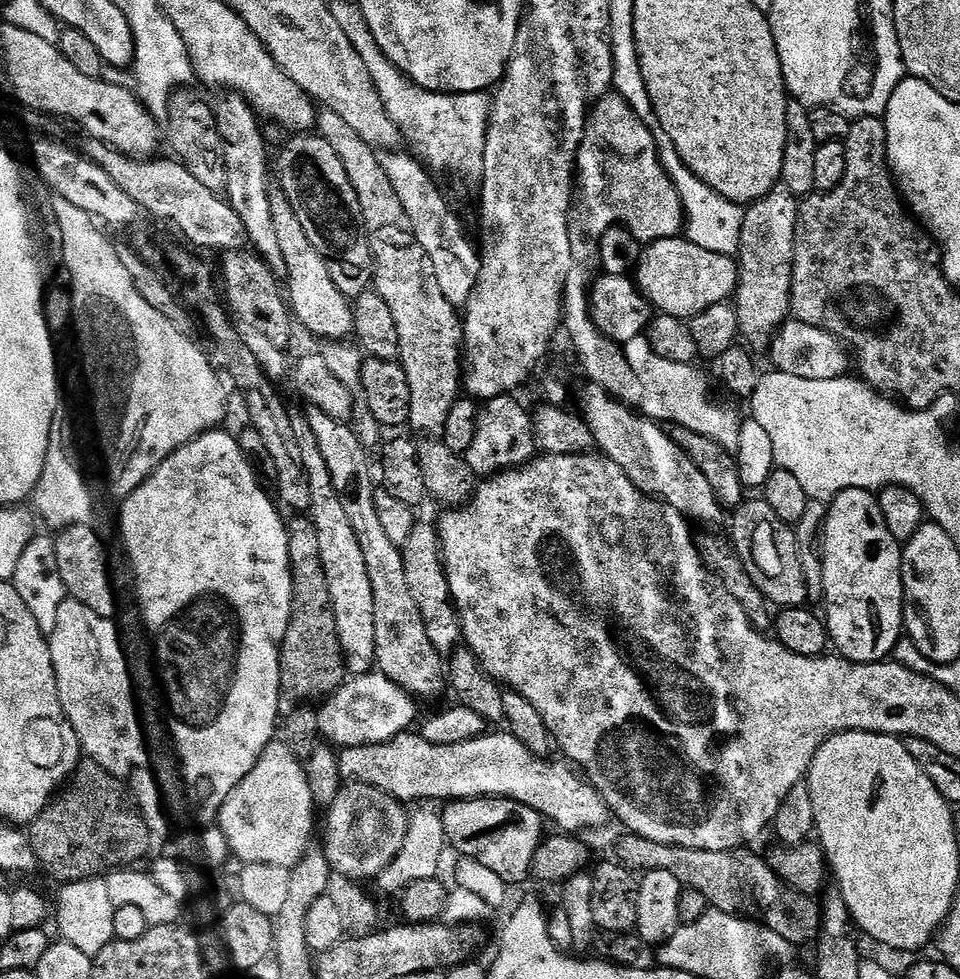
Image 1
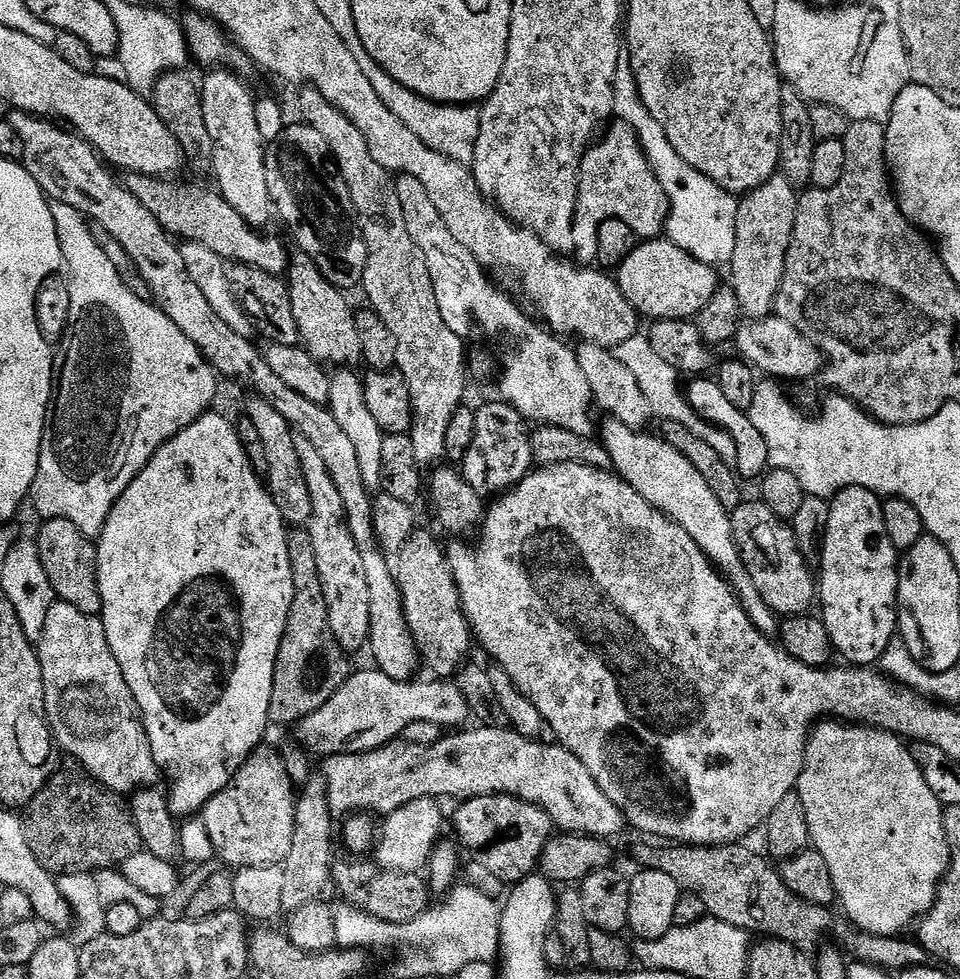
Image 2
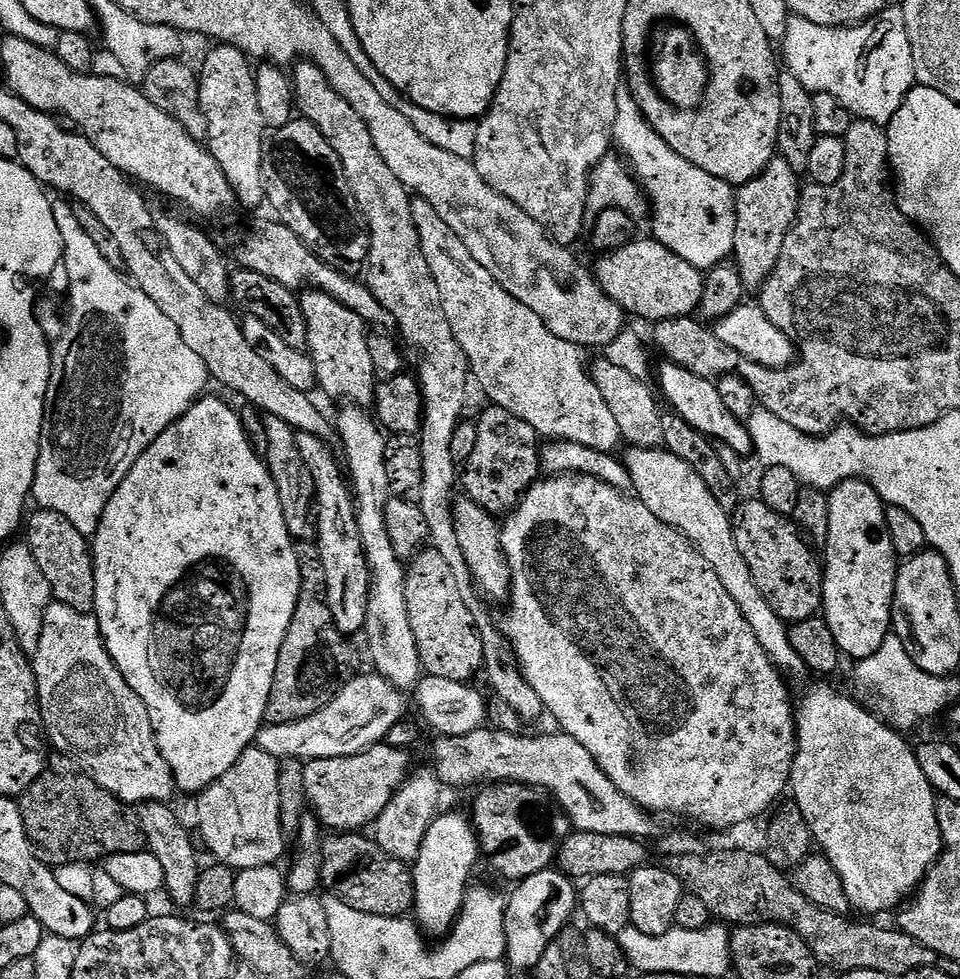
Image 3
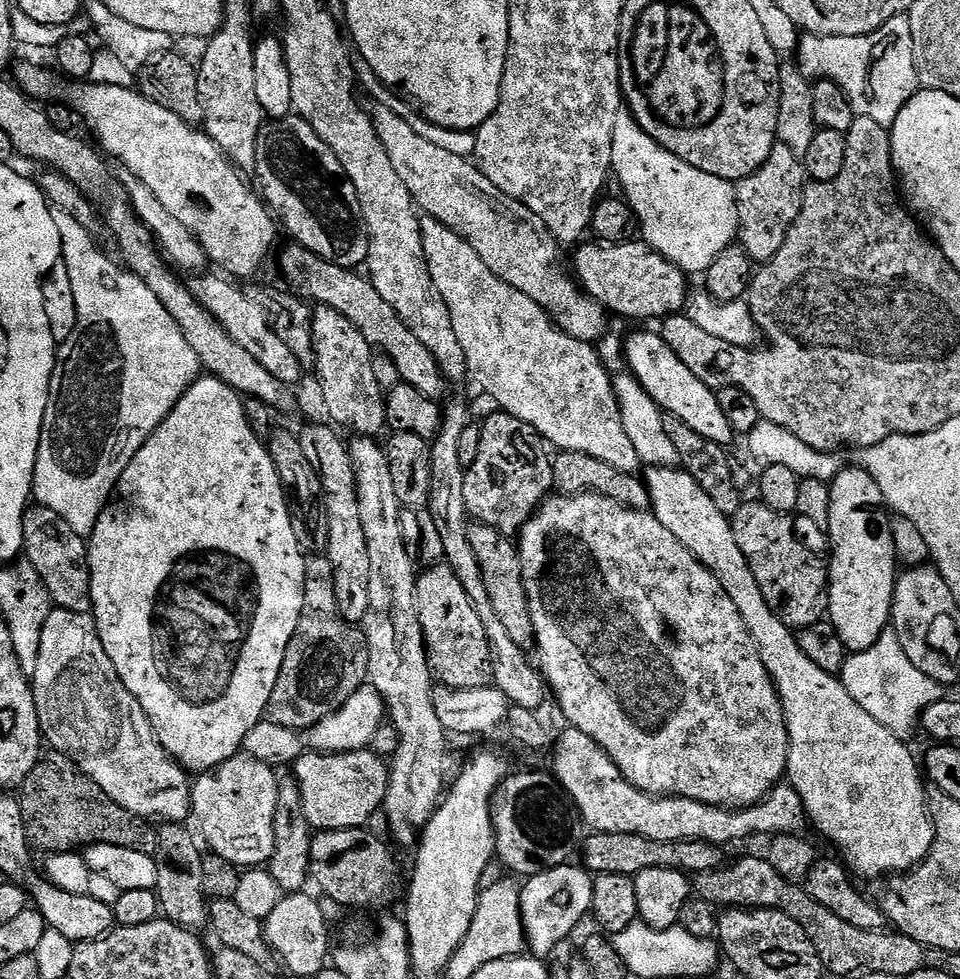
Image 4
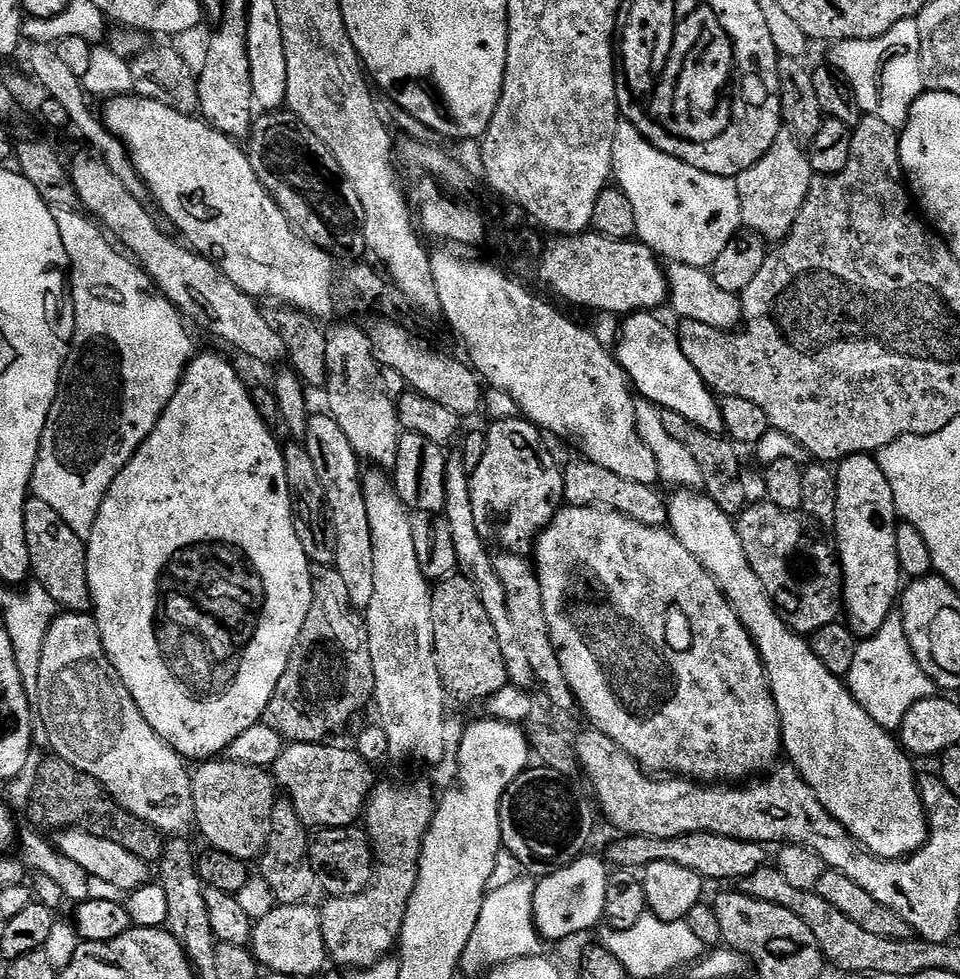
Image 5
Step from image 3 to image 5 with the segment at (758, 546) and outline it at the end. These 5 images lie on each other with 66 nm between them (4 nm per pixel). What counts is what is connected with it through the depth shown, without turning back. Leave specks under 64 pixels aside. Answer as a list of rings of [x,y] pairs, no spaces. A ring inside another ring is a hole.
[[[767,502],[748,504],[736,520],[736,529],[746,550],[746,558],[758,574],[768,597],[776,605],[780,617],[793,632],[811,634],[822,626],[837,623],[844,607],[844,578],[837,553],[820,544],[808,556],[808,565],[799,568],[808,544],[804,541],[804,524],[795,512],[787,512]],[[800,520],[801,521],[800,521]],[[832,551],[832,552],[831,552]]]

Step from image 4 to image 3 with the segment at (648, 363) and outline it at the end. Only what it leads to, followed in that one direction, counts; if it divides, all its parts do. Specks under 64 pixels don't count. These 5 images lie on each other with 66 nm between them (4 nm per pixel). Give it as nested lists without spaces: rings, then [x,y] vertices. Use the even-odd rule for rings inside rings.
[[[671,362],[662,364],[660,368],[661,389],[659,388],[659,391],[662,396],[662,391],[664,391],[664,396],[668,399],[669,406],[672,407],[669,409],[675,415],[681,416],[686,422],[690,422],[690,426],[694,426],[694,430],[698,430],[704,436],[719,442],[723,447],[734,450],[742,458],[751,457],[753,455],[753,442],[745,421],[734,418],[734,414],[730,414],[726,410],[726,406],[722,402],[722,394],[718,394],[716,384],[698,374],[690,374],[690,370],[677,364]]]

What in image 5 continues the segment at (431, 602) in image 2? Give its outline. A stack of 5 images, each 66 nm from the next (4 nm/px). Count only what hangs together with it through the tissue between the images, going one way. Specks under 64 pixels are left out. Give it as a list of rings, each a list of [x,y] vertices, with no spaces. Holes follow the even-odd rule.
[[[452,574],[439,581],[432,593],[432,610],[438,673],[453,701],[484,702],[509,685],[498,634],[494,634],[494,626],[490,626],[490,618],[478,598],[476,587],[467,576]]]

